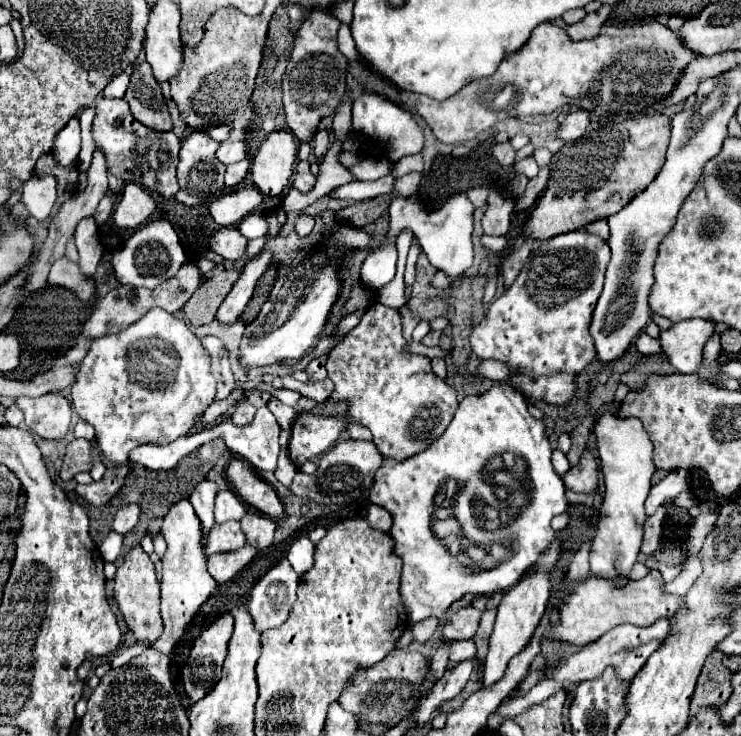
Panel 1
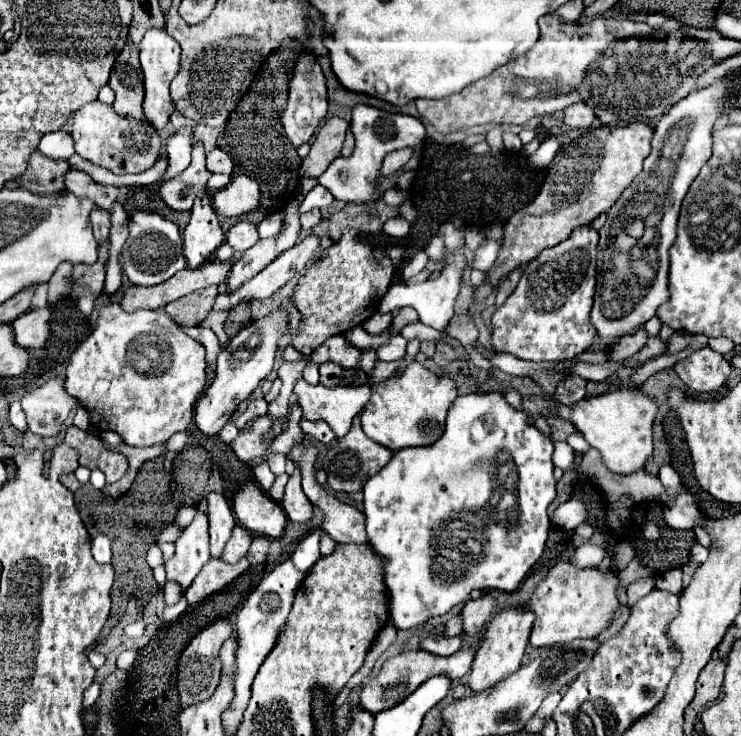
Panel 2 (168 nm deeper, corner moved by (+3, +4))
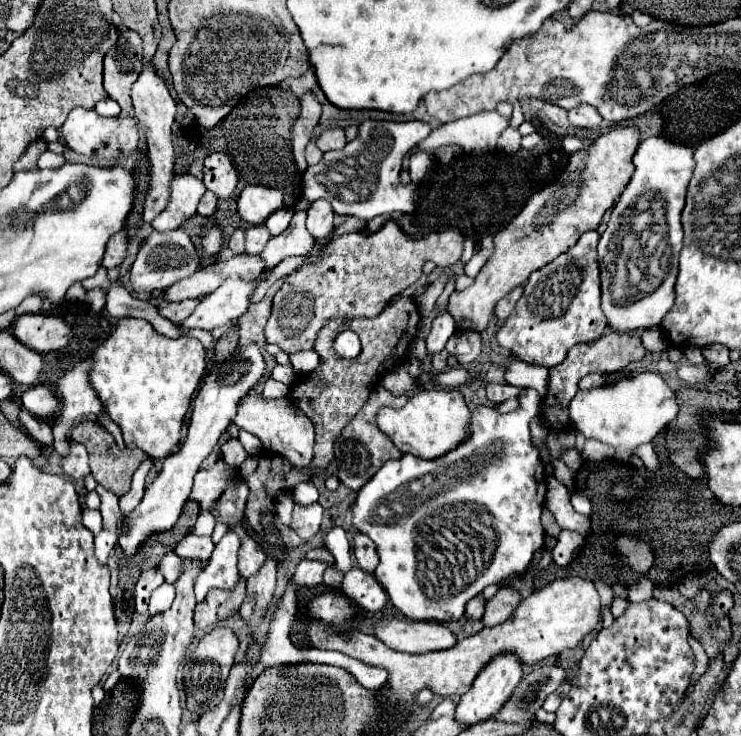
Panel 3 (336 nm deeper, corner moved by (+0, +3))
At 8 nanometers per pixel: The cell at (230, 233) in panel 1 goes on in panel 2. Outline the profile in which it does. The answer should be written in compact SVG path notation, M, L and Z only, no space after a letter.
M238 222L234 224L228 232L226 232L226 244L230 244L234 250L238 252L246 252L248 248L252 248L258 242L258 230L252 222Z

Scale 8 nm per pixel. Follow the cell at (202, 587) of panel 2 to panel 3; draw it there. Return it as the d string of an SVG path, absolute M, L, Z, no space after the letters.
M241 577L235 589L211 589L201 605L195 607L195 623L199 627L209 627L219 619L225 619L235 609L241 607L245 597L245 579Z

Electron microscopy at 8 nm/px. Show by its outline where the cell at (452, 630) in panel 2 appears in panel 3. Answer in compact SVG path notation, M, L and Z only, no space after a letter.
M477 595L477 597L473 597L473 601L467 603L465 619L467 621L477 621L477 619L481 619L483 611L485 611L485 599L483 599L483 595Z

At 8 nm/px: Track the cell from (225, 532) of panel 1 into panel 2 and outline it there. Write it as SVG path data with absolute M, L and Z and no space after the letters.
M236 526L226 548L224 548L224 554L222 554L222 560L228 562L228 564L236 564L240 558L244 558L250 550L250 540L252 540L252 534L242 528L242 526Z

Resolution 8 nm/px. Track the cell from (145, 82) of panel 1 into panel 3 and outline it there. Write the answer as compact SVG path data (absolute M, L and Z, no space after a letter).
M123 31L117 45L105 55L105 91L111 99L121 105L121 111L129 113L131 105L131 87L137 81L143 69L141 55L141 37L133 31Z

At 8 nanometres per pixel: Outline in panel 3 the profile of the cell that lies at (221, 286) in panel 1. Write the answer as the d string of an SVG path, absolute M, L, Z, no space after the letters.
M185 299L185 301L181 301L181 303L165 303L165 305L159 307L159 313L161 313L165 319L173 321L173 323L181 323L181 321L185 321L185 319L197 309L199 301L201 301L201 299Z

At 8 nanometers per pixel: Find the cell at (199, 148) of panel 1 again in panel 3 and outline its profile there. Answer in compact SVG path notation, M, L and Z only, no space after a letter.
M185 173L183 177L173 177L169 189L171 197L165 211L161 211L151 223L153 229L157 231L169 231L181 227L181 223L195 213L201 195L207 191L203 181L193 177L191 173Z

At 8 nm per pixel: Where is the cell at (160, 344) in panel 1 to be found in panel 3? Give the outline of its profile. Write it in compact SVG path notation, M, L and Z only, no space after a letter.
M121 317L115 321L109 337L93 351L91 369L87 371L89 385L95 389L105 413L121 427L127 449L143 449L153 459L171 455L181 437L183 419L189 411L191 397L205 373L205 347L191 337L169 339L159 335L151 323L137 317Z

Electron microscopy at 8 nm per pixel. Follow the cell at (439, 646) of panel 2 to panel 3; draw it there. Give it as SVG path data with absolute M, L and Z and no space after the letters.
M383 617L375 635L391 649L403 653L431 653L455 647L455 635L439 623L407 623L397 617Z

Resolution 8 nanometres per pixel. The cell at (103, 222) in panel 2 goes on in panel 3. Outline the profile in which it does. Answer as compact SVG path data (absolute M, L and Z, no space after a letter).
M115 233L115 235L109 239L109 243L107 243L105 257L103 257L103 267L111 269L111 267L121 265L123 259L125 259L125 253L127 253L127 241L125 241L125 235Z

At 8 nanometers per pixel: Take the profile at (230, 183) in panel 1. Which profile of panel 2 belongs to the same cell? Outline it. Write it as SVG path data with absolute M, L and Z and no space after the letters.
M212 174L204 194L197 197L191 209L191 218L184 230L184 256L190 268L198 268L208 262L214 252L224 244L224 230L211 205L211 193L224 188L230 182L226 174Z

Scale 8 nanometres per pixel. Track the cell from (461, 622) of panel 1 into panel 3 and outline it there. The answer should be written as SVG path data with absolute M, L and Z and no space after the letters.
M501 587L497 591L497 595L493 599L487 601L485 605L485 613L483 613L483 627L493 627L499 625L501 621L505 621L505 617L509 617L509 613L513 613L513 609L519 605L521 595L515 589L509 587Z

